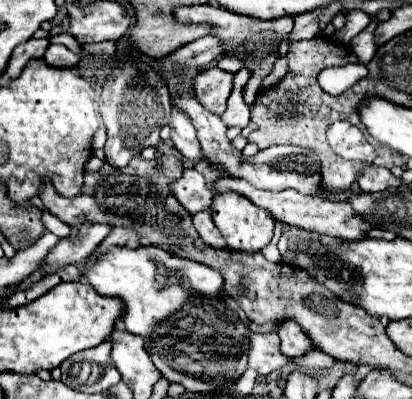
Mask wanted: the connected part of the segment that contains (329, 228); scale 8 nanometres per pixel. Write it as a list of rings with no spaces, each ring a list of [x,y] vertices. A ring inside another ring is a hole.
[[[221,178],[221,182],[215,188],[217,192],[223,190],[235,190],[243,196],[247,196],[253,204],[269,210],[277,220],[295,226],[295,228],[303,228],[309,232],[317,232],[317,234],[329,234],[333,238],[341,238],[341,240],[361,240],[365,238],[365,234],[373,228],[367,220],[361,220],[361,216],[357,216],[357,212],[353,212],[353,208],[349,208],[347,202],[329,202],[323,198],[313,198],[313,196],[303,196],[295,190],[283,190],[283,192],[269,192],[269,190],[257,190],[253,188],[249,182],[245,180],[237,180],[237,178]]]

